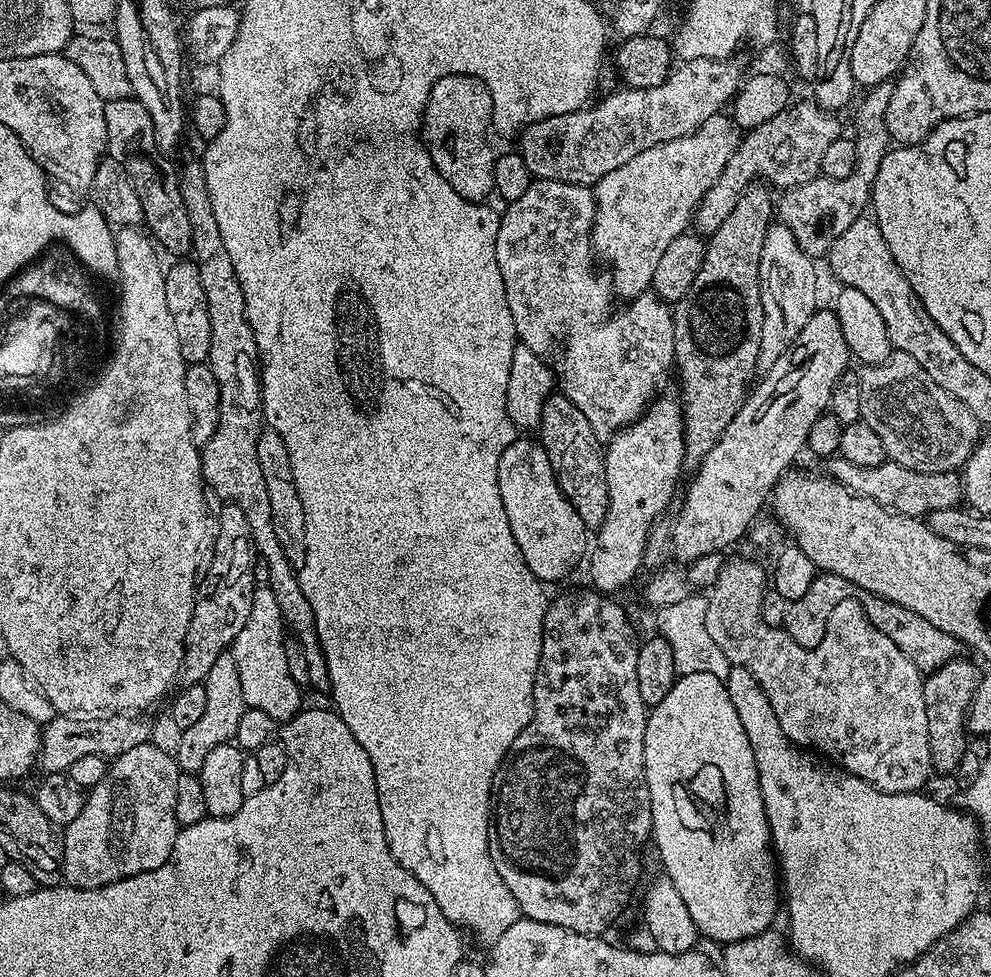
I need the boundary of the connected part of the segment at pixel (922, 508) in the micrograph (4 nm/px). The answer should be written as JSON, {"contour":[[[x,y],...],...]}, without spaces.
{"contour":[[[839,458],[833,459],[831,464],[830,475],[833,480],[846,486],[857,496],[865,496],[878,502],[891,513],[924,518],[934,510],[955,508],[962,500],[962,480],[956,472],[919,472],[891,462],[878,466],[854,466],[854,462]]]}

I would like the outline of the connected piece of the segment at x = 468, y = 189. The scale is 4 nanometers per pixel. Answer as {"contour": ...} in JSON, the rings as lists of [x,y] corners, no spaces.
{"contour":[[[443,76],[434,82],[424,108],[424,147],[440,179],[470,202],[484,200],[494,192],[494,151],[488,145],[488,128],[492,127],[492,95],[482,81],[473,76]]]}

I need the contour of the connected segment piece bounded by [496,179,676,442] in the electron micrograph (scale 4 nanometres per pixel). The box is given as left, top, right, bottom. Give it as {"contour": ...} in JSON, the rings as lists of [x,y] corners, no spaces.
{"contour":[[[533,179],[526,194],[505,208],[508,209],[502,212],[498,226],[496,261],[506,290],[506,306],[510,306],[510,318],[514,318],[516,339],[537,354],[556,351],[554,372],[558,377],[559,391],[582,410],[597,438],[607,442],[643,414],[657,395],[656,387],[663,382],[664,375],[673,371],[676,351],[672,308],[659,296],[645,294],[627,301],[623,305],[625,308],[608,320],[612,296],[607,282],[592,265],[596,197],[591,187]]]}

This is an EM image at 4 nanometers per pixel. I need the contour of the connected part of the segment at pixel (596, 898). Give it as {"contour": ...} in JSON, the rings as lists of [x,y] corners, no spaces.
{"contour":[[[595,590],[587,591],[564,592],[557,600],[555,597],[546,610],[540,669],[536,672],[532,695],[532,720],[524,727],[522,734],[514,738],[510,750],[490,782],[492,814],[488,825],[488,845],[492,859],[491,871],[497,872],[502,877],[502,882],[506,882],[507,892],[514,894],[521,913],[527,919],[550,922],[550,926],[562,926],[578,934],[598,936],[607,933],[607,928],[619,918],[620,911],[627,906],[628,899],[640,880],[640,851],[643,850],[644,843],[649,843],[652,834],[652,807],[644,765],[648,712],[638,692],[637,663],[640,644],[623,606],[616,598]]]}

